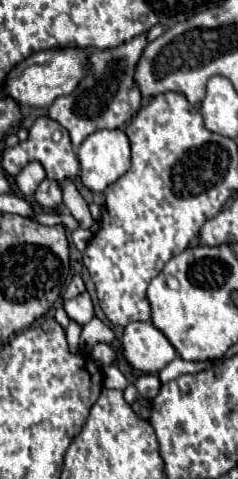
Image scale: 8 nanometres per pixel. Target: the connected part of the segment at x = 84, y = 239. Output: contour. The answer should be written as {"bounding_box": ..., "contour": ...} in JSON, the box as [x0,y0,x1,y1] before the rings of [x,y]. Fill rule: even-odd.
{"bounding_box":[73,229,91,251],"contour":[[[77,229],[75,233],[73,233],[73,243],[77,245],[77,249],[79,251],[83,251],[85,247],[87,247],[87,243],[91,241],[91,231],[87,231],[87,229]]]}

